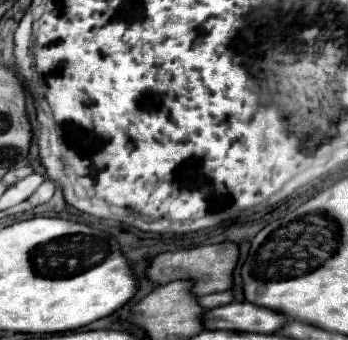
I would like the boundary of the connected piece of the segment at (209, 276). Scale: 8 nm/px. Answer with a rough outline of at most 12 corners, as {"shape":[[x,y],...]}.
{"shape":[[234,243],[160,253],[146,269],[154,285],[190,279],[194,295],[228,291]]}

